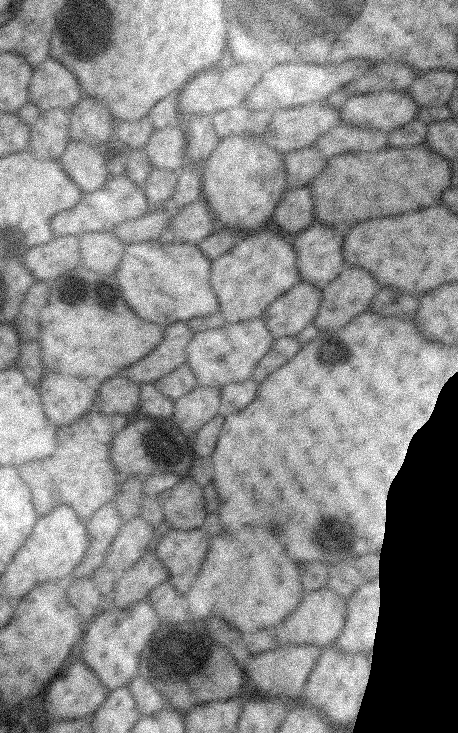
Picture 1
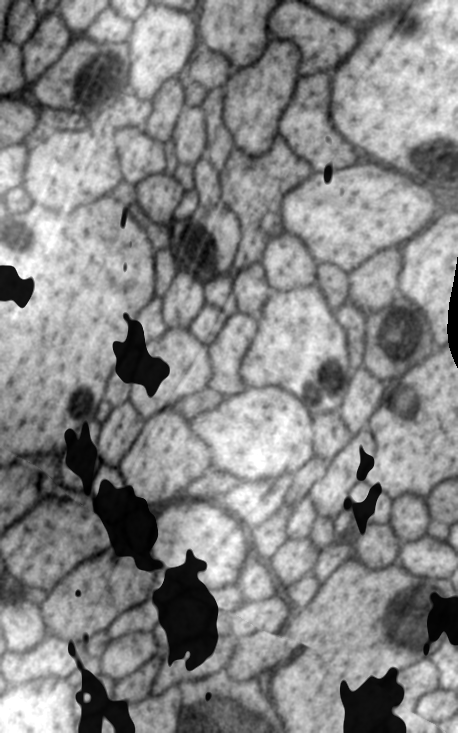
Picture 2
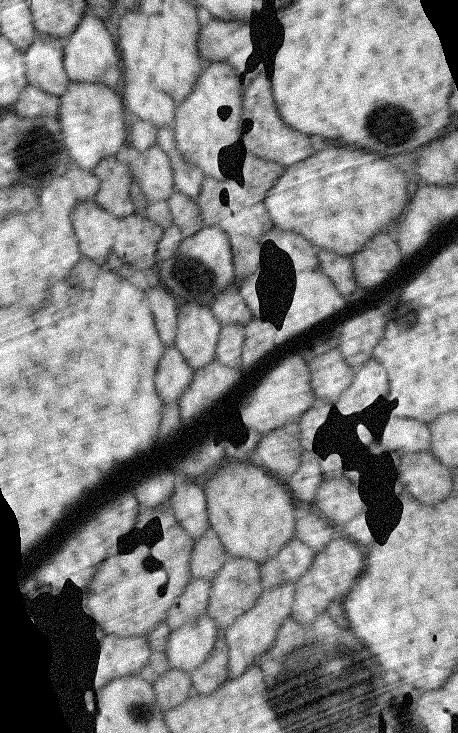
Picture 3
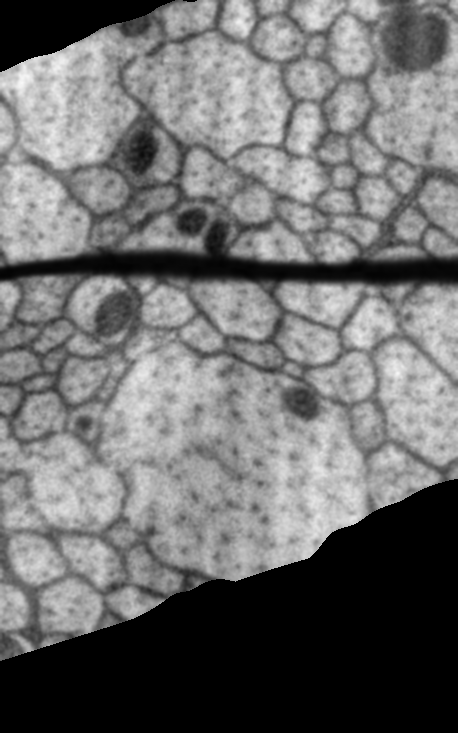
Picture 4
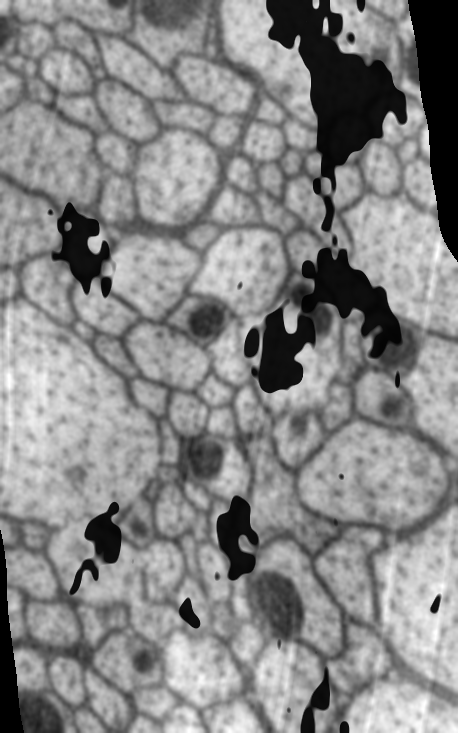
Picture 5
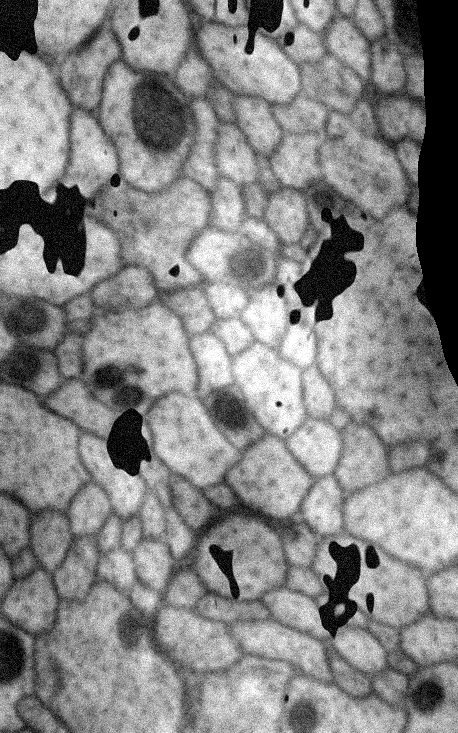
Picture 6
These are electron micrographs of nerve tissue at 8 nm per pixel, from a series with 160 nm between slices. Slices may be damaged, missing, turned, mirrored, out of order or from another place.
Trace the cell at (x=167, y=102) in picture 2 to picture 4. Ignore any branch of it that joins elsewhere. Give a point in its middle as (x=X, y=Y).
(x=5, y=399)

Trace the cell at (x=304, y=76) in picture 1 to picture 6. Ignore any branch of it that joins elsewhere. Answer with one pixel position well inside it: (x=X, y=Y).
(x=267, y=637)

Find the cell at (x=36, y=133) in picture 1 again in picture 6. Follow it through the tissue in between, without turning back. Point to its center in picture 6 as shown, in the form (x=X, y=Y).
(x=50, y=536)

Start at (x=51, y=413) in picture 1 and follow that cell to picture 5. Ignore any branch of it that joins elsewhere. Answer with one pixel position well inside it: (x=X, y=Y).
(x=293, y=436)

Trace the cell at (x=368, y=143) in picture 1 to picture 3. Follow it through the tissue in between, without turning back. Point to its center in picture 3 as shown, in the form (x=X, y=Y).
(x=193, y=603)

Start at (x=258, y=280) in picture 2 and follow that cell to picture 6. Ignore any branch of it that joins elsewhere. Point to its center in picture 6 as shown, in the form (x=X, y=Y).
(x=190, y=303)

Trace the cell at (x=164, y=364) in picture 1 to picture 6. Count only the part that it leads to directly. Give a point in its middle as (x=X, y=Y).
(x=215, y=366)

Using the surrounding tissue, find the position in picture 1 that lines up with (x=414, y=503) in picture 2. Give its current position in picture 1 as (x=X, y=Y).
(x=43, y=145)

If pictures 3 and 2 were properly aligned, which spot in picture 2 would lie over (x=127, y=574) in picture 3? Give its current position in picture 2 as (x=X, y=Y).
(x=85, y=591)

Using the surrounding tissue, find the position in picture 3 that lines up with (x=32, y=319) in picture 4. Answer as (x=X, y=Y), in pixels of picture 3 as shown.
(x=199, y=198)

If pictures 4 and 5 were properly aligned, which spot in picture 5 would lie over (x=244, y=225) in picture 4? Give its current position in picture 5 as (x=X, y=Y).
(x=296, y=270)

